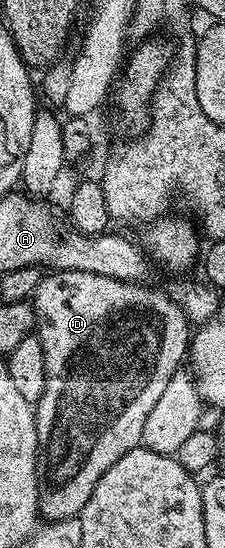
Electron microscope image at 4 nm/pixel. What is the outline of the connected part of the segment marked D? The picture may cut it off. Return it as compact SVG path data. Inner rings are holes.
M52 271L41 278L40 284L36 287L36 294L30 302L36 311L36 330L34 334L42 341L42 357L46 361L46 389L42 397L35 403L37 423L37 445L39 447L39 514L45 520L55 521L58 519L75 519L80 510L90 501L90 493L94 493L94 485L102 481L102 473L118 461L118 457L126 457L134 448L141 446L142 429L146 425L146 417L150 417L154 410L154 404L166 385L170 385L170 377L181 370L183 361L190 351L190 324L188 316L180 307L179 302L171 294L163 295L160 291L151 291L144 287L143 282L123 283L121 279L106 277L98 273L86 273L85 271Z

